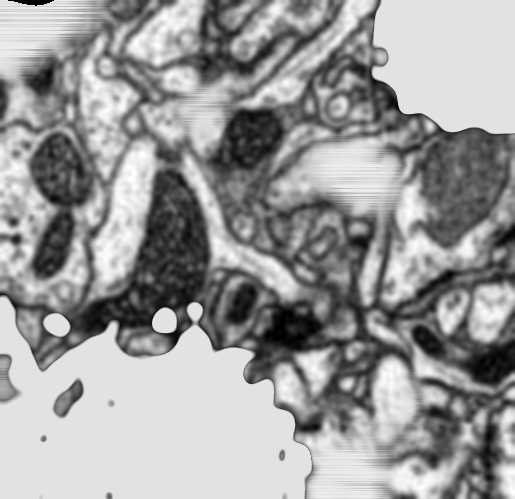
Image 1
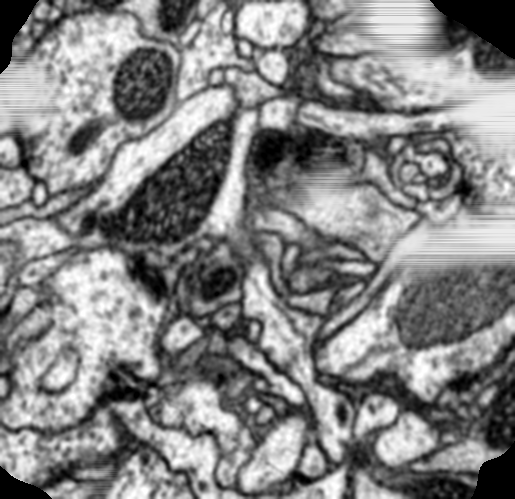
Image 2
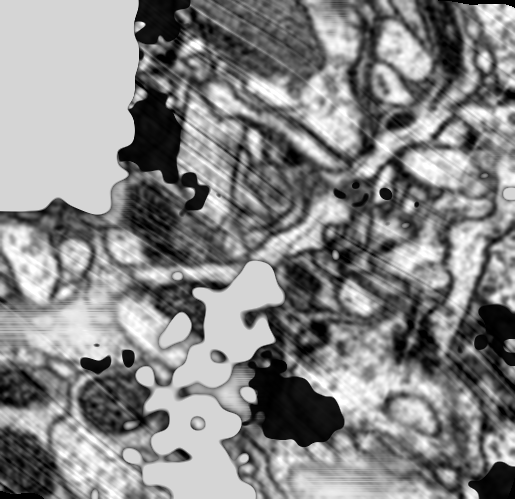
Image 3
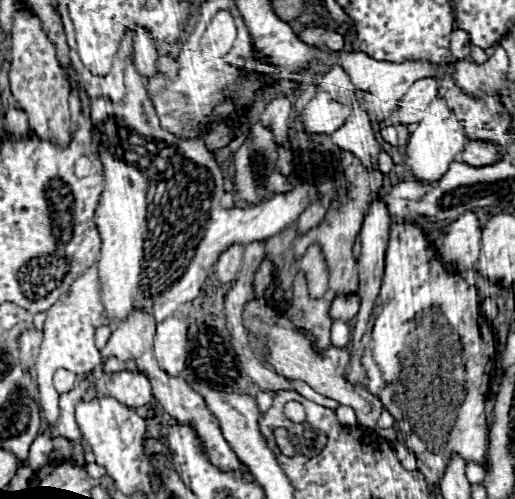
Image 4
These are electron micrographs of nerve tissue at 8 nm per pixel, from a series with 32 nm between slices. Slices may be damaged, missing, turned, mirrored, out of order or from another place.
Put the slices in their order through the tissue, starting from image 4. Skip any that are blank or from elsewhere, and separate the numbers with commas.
4, 1, 3, 2

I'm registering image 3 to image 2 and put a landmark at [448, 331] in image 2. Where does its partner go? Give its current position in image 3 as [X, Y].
[301, 22]

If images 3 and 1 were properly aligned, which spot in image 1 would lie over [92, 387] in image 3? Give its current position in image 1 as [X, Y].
[65, 143]

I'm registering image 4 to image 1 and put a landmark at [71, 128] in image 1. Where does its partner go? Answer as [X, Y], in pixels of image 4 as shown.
[43, 310]

